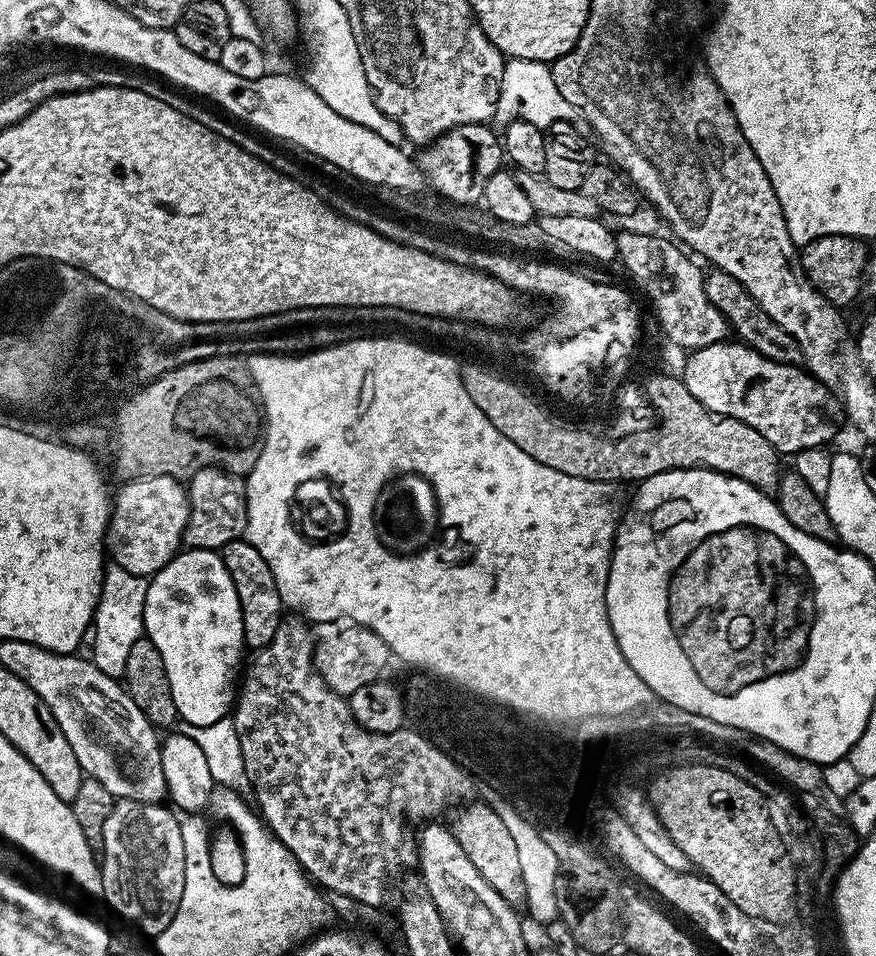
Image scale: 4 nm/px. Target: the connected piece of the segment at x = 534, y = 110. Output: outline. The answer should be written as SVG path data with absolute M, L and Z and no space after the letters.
M509 59L505 63L494 120L500 126L515 120L525 120L545 130L551 129L551 124L556 124L562 120L572 124L572 130L580 139L590 140L590 138L595 137L593 127L578 110L578 106L570 106L570 102L566 102L566 98L562 98L558 86L554 86L552 69L543 60Z

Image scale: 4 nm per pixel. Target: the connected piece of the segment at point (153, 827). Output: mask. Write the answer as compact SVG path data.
M117 799L114 810L110 810L110 818L106 818L106 826L102 830L102 853L104 852L104 860L100 864L100 877L102 878L102 897L103 903L108 903L108 908L121 920L124 924L129 924L136 932L148 938L154 938L158 934L162 934L162 930L166 930L166 926L170 926L170 922L174 918L174 914L178 910L178 902L182 902L182 886L184 885L184 867L186 866L186 854L182 850L182 830L180 829L180 820L177 813L171 807L164 808L163 803L151 804L150 802L138 802L137 800Z

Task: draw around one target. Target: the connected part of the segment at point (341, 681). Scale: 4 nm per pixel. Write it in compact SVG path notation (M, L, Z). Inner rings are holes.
M338 618L315 625L313 665L326 686L339 696L347 698L354 694L354 690L362 690L362 686L375 684L385 675L384 667L387 666L388 660L390 661L390 653L386 642L382 642L382 638L374 634L374 630L358 622Z

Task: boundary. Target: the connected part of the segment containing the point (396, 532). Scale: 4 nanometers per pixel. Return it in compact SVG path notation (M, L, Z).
M392 472L388 480L380 480L380 492L376 492L376 504L372 504L372 536L376 536L376 544L388 552L388 556L396 556L396 560L412 560L412 556L420 556L420 552L428 552L428 544L432 540L440 540L440 520L444 520L444 504L440 504L440 492L436 492L436 484L424 476L424 472Z

